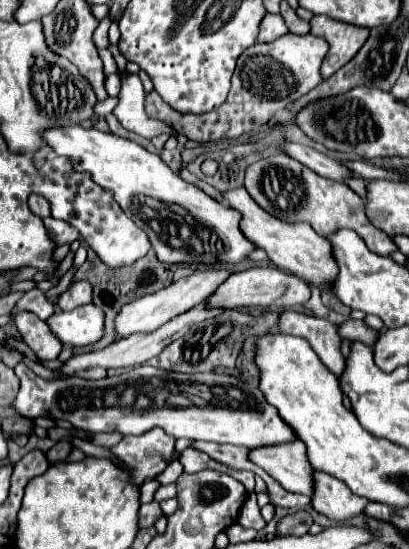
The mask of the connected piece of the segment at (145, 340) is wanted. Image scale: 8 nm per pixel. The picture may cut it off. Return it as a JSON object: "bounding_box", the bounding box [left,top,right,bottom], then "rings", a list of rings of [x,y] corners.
{"bounding_box":[60,301,222,375],"rings":[[[202,301],[202,303],[198,303],[196,307],[192,307],[190,311],[176,315],[174,319],[170,319],[168,323],[164,323],[162,327],[158,327],[156,331],[130,335],[128,339],[120,339],[120,341],[116,341],[116,343],[108,345],[108,347],[106,347],[106,349],[102,349],[102,351],[92,351],[92,353],[84,353],[84,355],[74,355],[70,361],[66,361],[66,363],[64,363],[64,367],[62,367],[60,371],[62,371],[62,373],[66,373],[66,375],[72,375],[72,373],[76,373],[76,371],[90,369],[90,367],[96,367],[96,365],[98,365],[98,367],[104,367],[104,369],[114,369],[114,367],[132,367],[132,365],[146,363],[148,359],[152,359],[152,357],[160,355],[160,353],[162,353],[162,349],[164,349],[166,345],[170,345],[172,341],[176,341],[176,339],[180,339],[182,335],[186,335],[186,333],[190,331],[190,327],[192,327],[192,325],[196,325],[196,323],[200,323],[200,321],[206,321],[206,319],[216,317],[220,311],[222,311],[222,309],[210,309],[210,307],[208,307],[208,303],[206,303],[206,301]]]}

